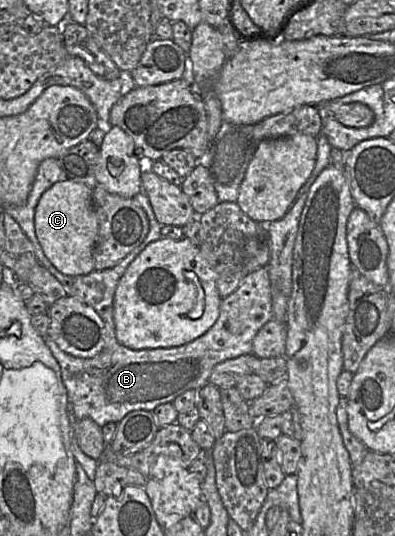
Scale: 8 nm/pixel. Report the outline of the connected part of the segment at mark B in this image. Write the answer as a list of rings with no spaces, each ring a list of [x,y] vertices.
[[[144,192],[136,194],[133,199],[149,220],[149,232],[143,242],[114,267],[94,269],[86,275],[76,276],[70,289],[66,289],[67,295],[94,308],[104,321],[103,349],[93,358],[79,358],[61,350],[49,336],[43,337],[60,366],[63,385],[76,421],[89,417],[103,427],[108,423],[118,424],[131,411],[152,412],[158,405],[172,403],[183,392],[198,390],[209,383],[212,370],[218,363],[251,354],[254,337],[268,321],[276,319],[286,323],[292,289],[293,248],[306,198],[307,194],[300,195],[283,218],[266,223],[268,264],[243,277],[237,289],[222,299],[219,317],[206,333],[179,347],[132,350],[116,340],[113,321],[115,290],[130,263],[147,245],[162,237],[162,225],[156,220],[147,195]]]

